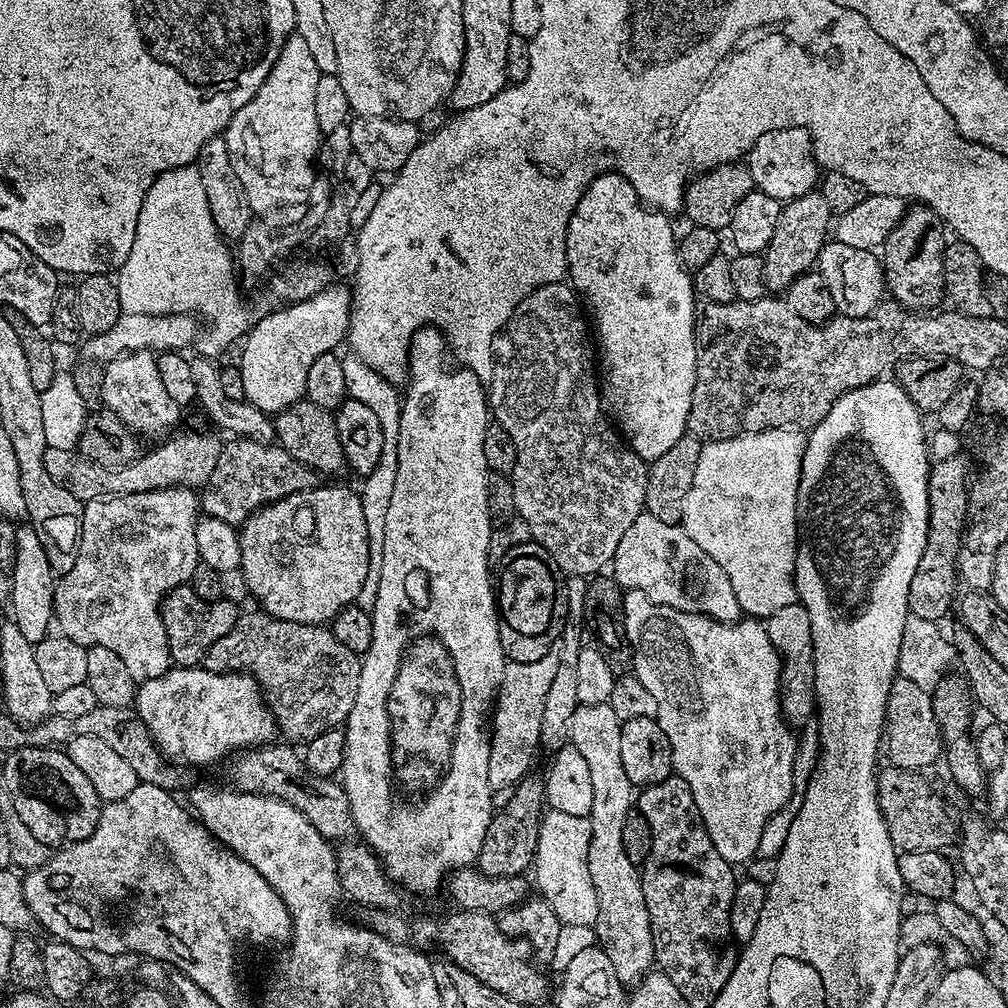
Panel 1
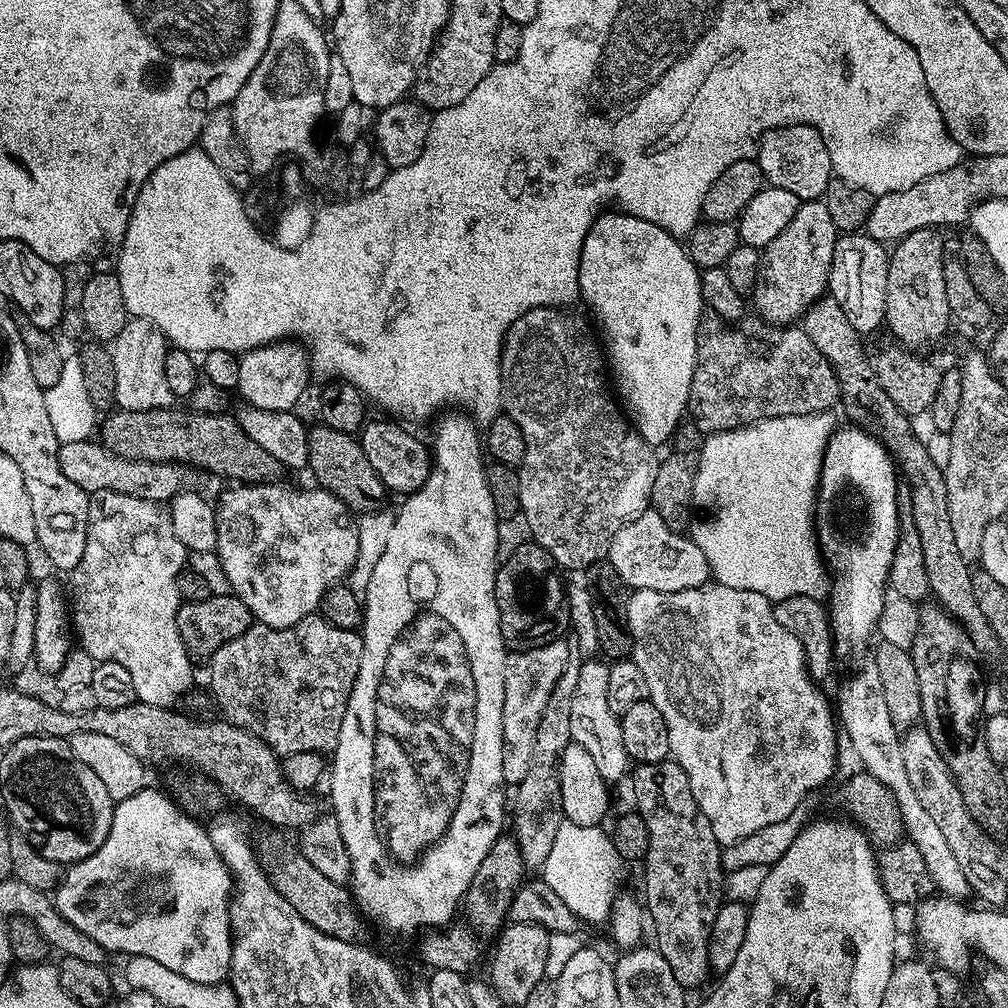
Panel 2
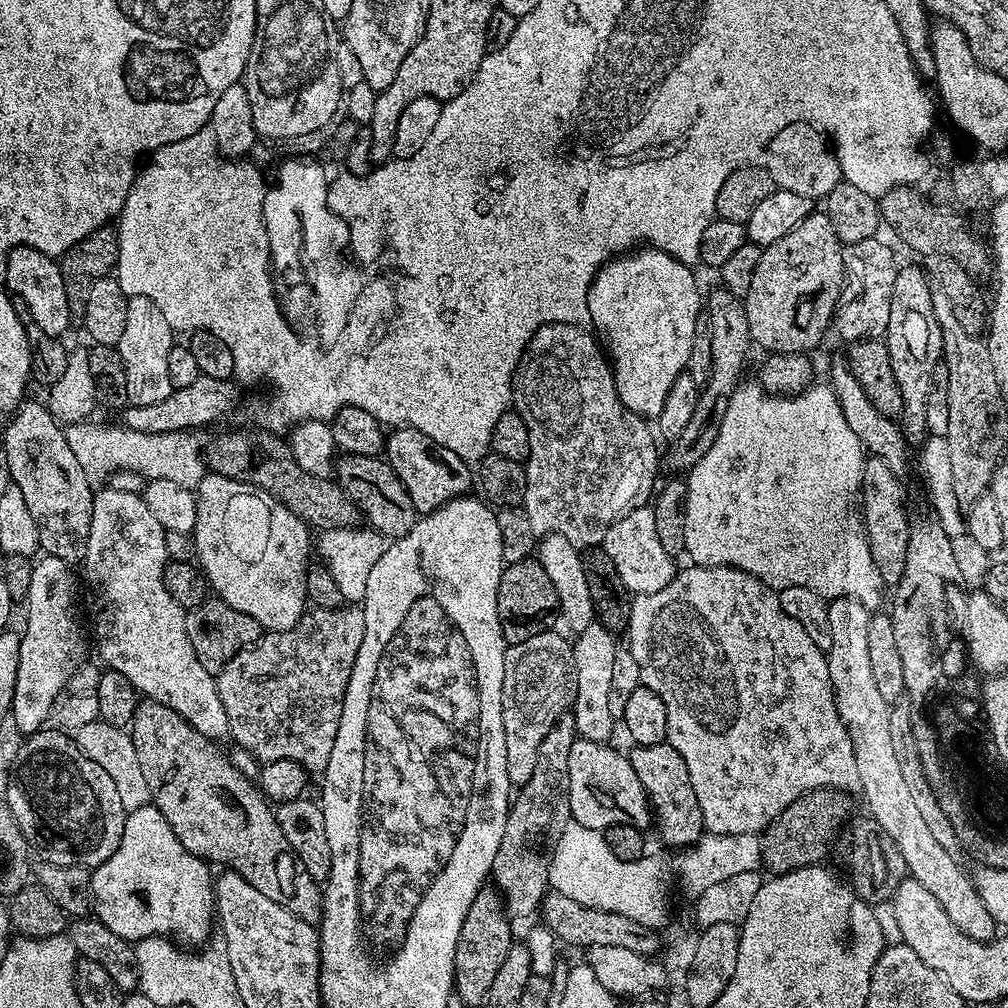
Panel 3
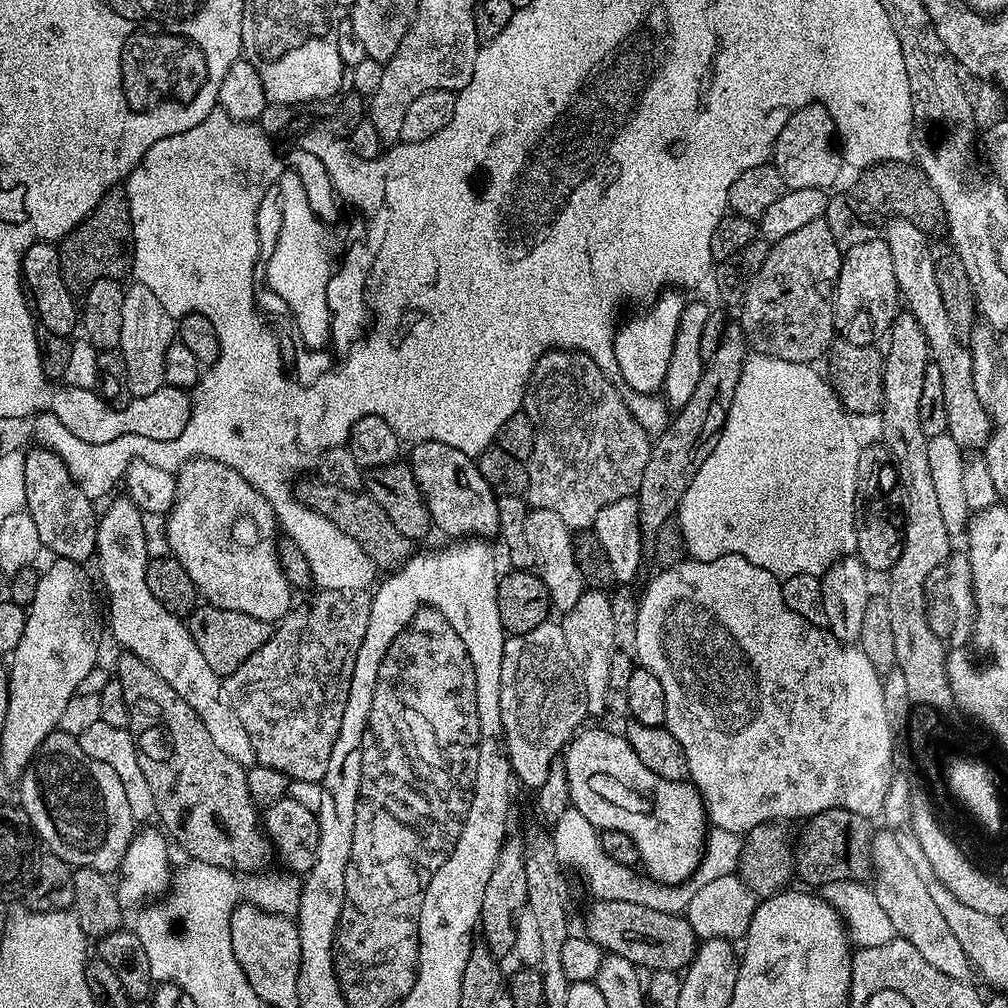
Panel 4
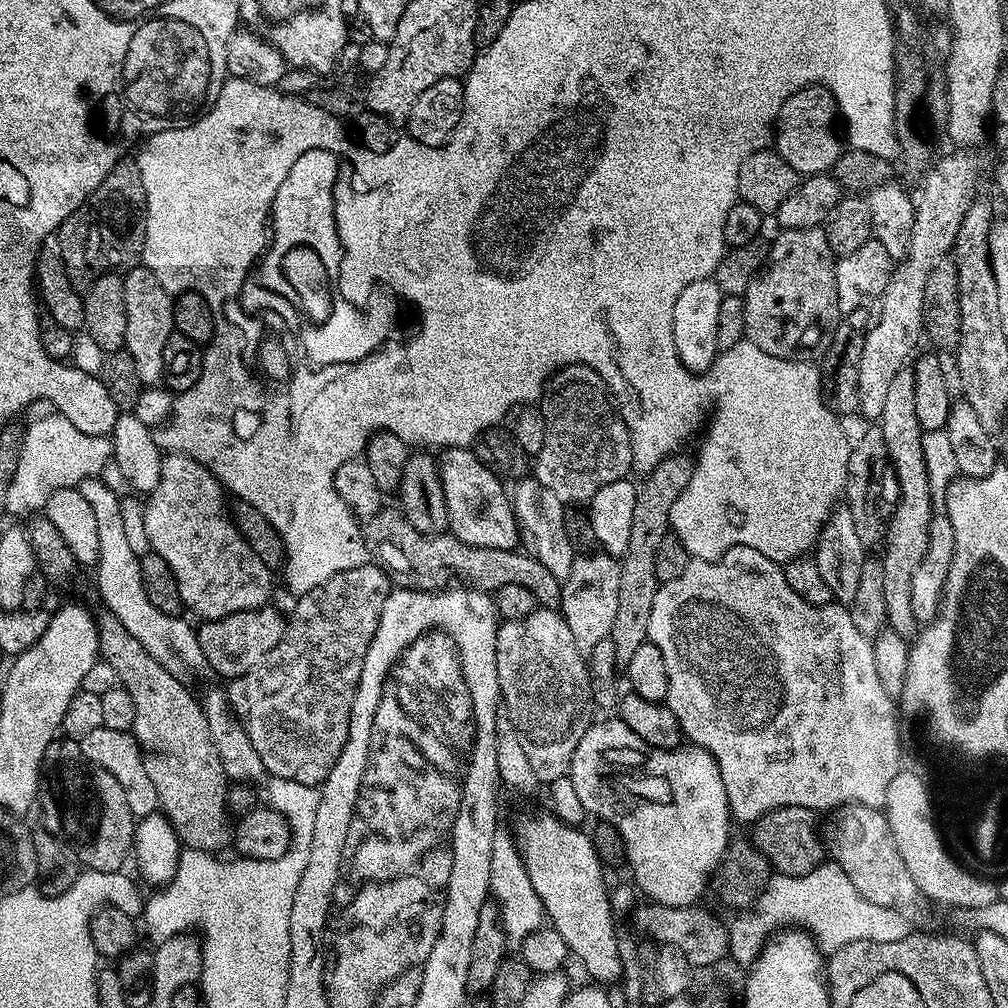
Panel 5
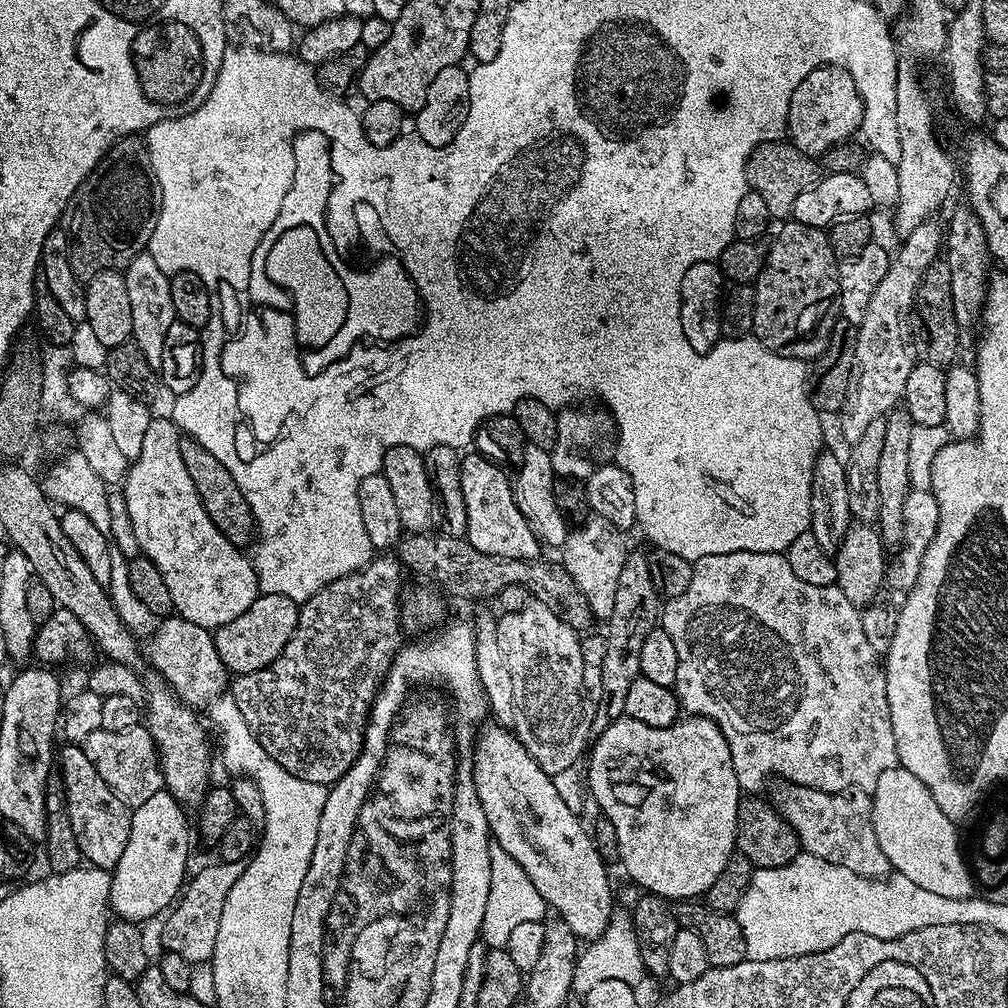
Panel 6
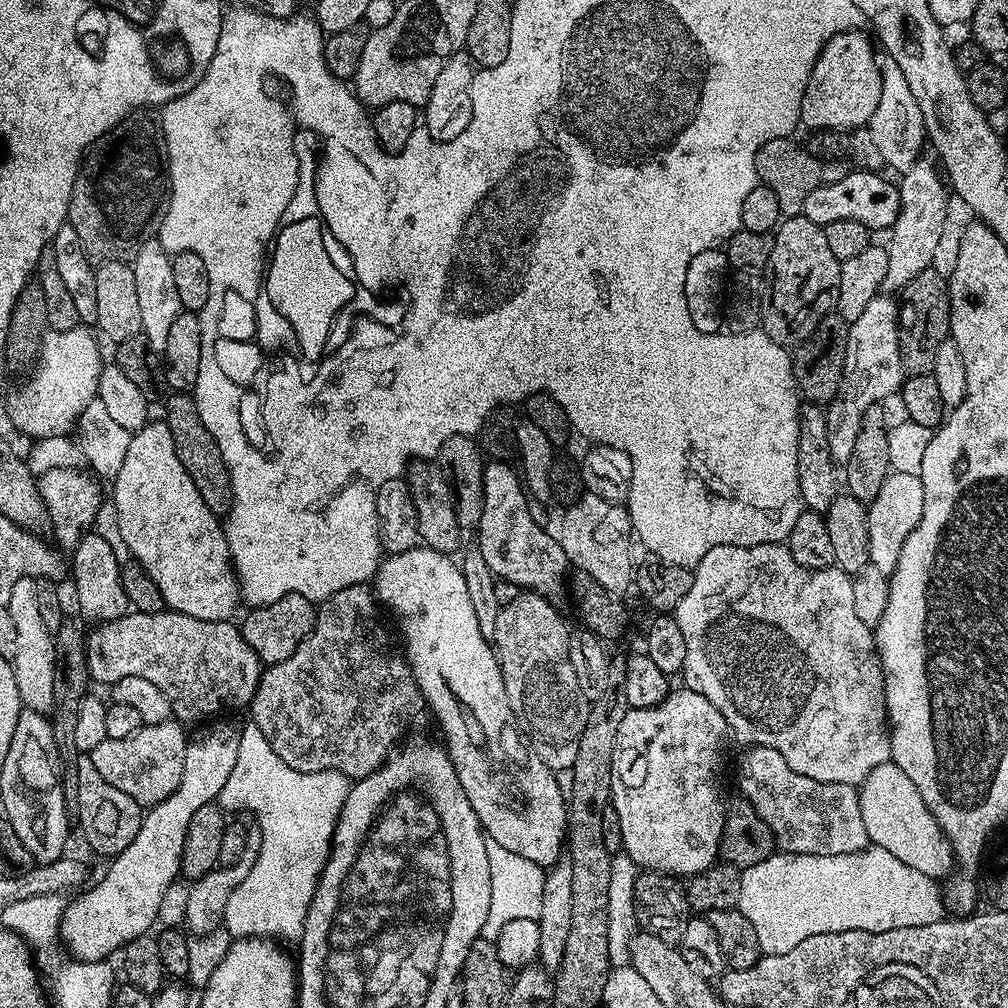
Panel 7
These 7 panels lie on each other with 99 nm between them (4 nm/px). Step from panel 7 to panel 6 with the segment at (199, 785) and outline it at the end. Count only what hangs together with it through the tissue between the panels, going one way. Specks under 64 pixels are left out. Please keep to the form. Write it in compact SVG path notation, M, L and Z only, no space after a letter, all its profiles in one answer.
M166 790L153 794L142 802L142 806L131 809L130 838L110 876L110 904L119 919L145 922L173 907L186 883L184 871L188 868L190 820L184 817L184 812L185 805L178 803Z

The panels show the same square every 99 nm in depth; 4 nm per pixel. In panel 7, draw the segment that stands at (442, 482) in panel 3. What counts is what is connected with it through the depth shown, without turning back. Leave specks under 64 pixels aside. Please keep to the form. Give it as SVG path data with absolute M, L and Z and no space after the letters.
M488 462L484 465L484 501L482 502L482 518L478 535L478 547L481 550L481 556L486 560L486 565L496 578L509 580L519 586L521 590L536 592L540 596L557 598L566 592L566 580L564 584L564 575L570 572L568 558L559 539L552 536L532 517L532 508L528 505L530 501L529 493L522 483L522 476L511 463L508 462Z

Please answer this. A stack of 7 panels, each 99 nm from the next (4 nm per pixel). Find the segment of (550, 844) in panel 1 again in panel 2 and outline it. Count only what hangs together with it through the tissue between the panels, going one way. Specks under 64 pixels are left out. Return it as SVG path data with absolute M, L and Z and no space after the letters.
M564 820L542 869L542 879L559 900L579 919L600 925L611 915L618 894L618 874L624 861L614 850L611 837L603 827L578 826Z

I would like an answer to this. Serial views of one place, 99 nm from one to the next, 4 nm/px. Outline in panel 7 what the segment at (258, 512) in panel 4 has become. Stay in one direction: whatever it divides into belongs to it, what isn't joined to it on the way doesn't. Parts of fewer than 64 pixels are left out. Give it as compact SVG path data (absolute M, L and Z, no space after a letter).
M153 419L129 435L122 468L118 470L112 485L110 499L117 506L122 539L129 547L131 559L140 564L142 570L146 570L146 574L154 578L158 590L162 590L165 605L171 611L181 612L190 618L232 620L235 617L236 604L241 603L240 581L232 567L232 555L226 542L224 525L208 509L206 502L202 502L198 486L190 482L186 466L178 462L174 434L170 434L170 426L163 419Z

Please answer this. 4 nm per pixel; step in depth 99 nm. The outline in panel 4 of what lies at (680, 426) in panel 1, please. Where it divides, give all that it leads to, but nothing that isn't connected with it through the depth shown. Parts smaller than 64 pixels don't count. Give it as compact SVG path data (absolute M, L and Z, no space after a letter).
M665 290L651 301L645 316L632 316L616 330L614 358L620 370L619 379L629 384L632 392L659 393L664 387L666 366L670 366L670 354L674 354L674 336L682 318L686 300L676 290Z

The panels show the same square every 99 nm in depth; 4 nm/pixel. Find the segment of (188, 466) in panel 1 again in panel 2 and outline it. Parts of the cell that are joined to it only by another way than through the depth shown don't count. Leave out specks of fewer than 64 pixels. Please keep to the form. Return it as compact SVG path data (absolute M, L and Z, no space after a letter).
M91 439L69 444L61 443L60 469L62 474L66 474L66 478L70 478L70 482L74 482L89 494L112 492L108 494L130 500L168 502L186 488L185 469L179 463L122 458L108 451L103 444L93 442Z

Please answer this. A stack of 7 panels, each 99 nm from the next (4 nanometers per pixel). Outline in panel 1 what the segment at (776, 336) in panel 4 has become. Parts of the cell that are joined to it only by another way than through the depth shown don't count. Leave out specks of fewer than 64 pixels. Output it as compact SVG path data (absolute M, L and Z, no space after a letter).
M819 190L802 194L802 198L789 200L781 207L778 226L774 226L774 238L770 238L764 262L769 293L783 293L803 272L813 271L829 239L833 220L834 213L826 206L826 198L822 198Z

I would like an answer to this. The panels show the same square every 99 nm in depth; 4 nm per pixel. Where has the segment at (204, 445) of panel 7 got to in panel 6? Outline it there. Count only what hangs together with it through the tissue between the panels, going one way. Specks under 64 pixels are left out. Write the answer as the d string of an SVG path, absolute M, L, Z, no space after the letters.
M181 439L180 449L182 462L186 462L186 471L194 481L194 490L198 490L198 498L202 498L202 506L206 506L206 514L210 514L210 522L214 522L214 526L218 526L218 530L226 534L226 538L234 547L247 549L247 544L249 547L257 535L256 519L250 510L250 502L246 502L230 470L226 470L226 466L222 466L222 462L218 462L218 458L214 458L214 454L210 454L197 440Z

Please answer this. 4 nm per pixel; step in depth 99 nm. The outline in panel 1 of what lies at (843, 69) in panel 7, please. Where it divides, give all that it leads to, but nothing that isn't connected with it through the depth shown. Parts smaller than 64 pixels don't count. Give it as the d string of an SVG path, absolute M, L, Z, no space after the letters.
M779 128L762 134L752 141L746 163L755 191L770 194L770 198L781 202L802 198L802 194L813 191L822 175L822 169L812 153L812 139L807 128Z

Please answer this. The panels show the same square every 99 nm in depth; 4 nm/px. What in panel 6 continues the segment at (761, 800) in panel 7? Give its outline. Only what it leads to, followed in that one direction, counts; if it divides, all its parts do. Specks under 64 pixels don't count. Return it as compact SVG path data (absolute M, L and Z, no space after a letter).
M789 780L773 783L771 788L772 807L778 814L782 814L782 818L786 818L786 822L790 822L794 834L798 834L798 842L803 851L859 876L884 878L889 875L888 859L886 854L882 854L882 846L878 846L878 837L874 834L869 789L847 788L827 792L814 790L810 786L798 786Z

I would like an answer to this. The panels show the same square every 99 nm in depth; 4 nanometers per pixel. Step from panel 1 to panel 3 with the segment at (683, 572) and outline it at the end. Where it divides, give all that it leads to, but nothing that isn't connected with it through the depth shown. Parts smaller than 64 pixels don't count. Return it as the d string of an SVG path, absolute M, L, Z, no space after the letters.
M648 506L631 508L626 515L618 518L618 522L614 522L610 530L606 530L602 547L606 554L610 554L629 593L636 596L654 594L662 590L662 586L669 584L678 571L677 561L670 554L666 554L662 541L658 539L658 530L654 527L654 511Z

